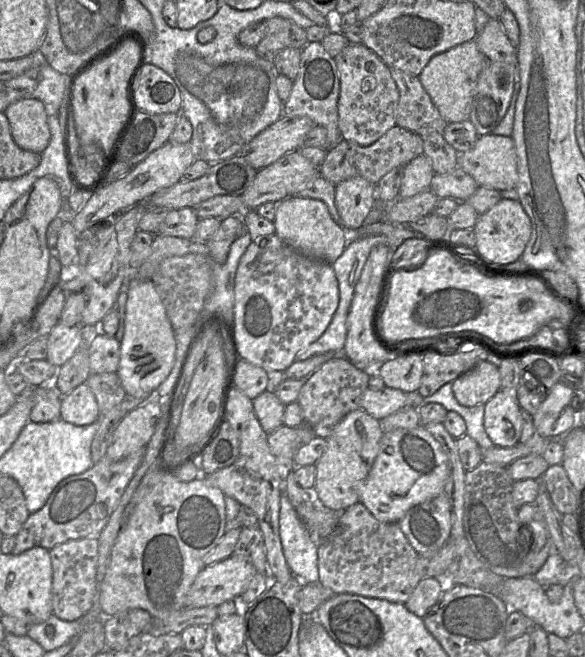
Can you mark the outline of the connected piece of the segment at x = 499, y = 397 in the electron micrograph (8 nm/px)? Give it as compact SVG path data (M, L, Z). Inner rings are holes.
M500 389L484 405L484 428L497 447L512 447L521 437L523 427L522 409L516 390Z

